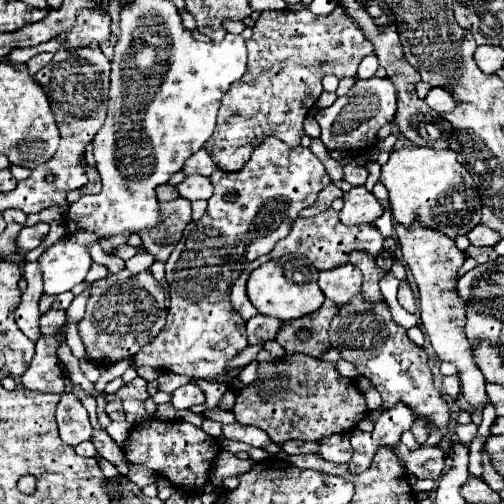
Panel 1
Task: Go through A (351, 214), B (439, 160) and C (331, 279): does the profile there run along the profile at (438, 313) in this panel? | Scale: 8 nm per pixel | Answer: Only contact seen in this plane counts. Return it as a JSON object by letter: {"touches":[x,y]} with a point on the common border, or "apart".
{"A":"apart","B":{"touches":[426,226]},"C":"apart"}

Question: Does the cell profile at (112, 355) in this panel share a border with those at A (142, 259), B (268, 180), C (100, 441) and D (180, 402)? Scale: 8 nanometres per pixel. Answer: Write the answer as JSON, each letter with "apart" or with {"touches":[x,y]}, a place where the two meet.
{"A":{"touches":[133,273]},"B":{"touches":[162,327]},"C":"apart","D":"apart"}

